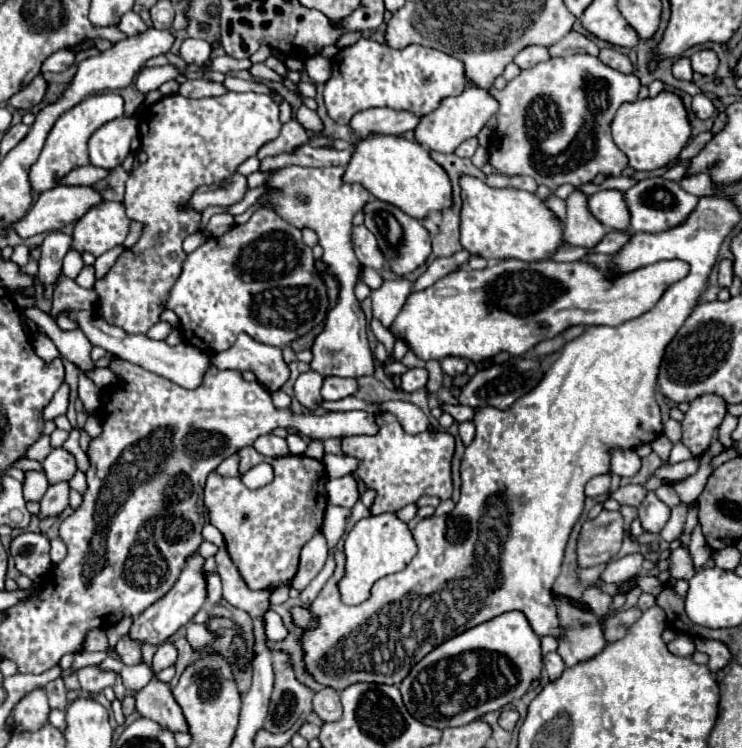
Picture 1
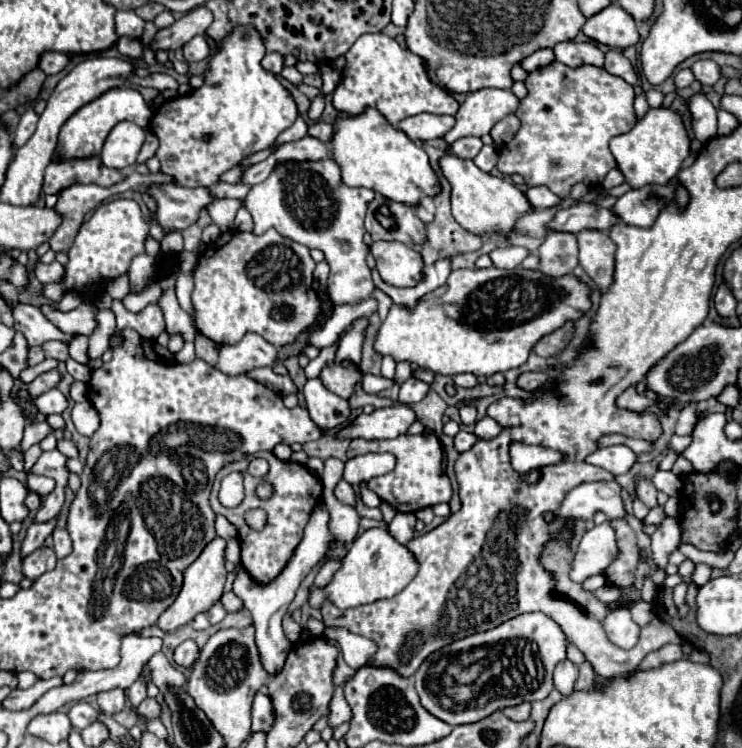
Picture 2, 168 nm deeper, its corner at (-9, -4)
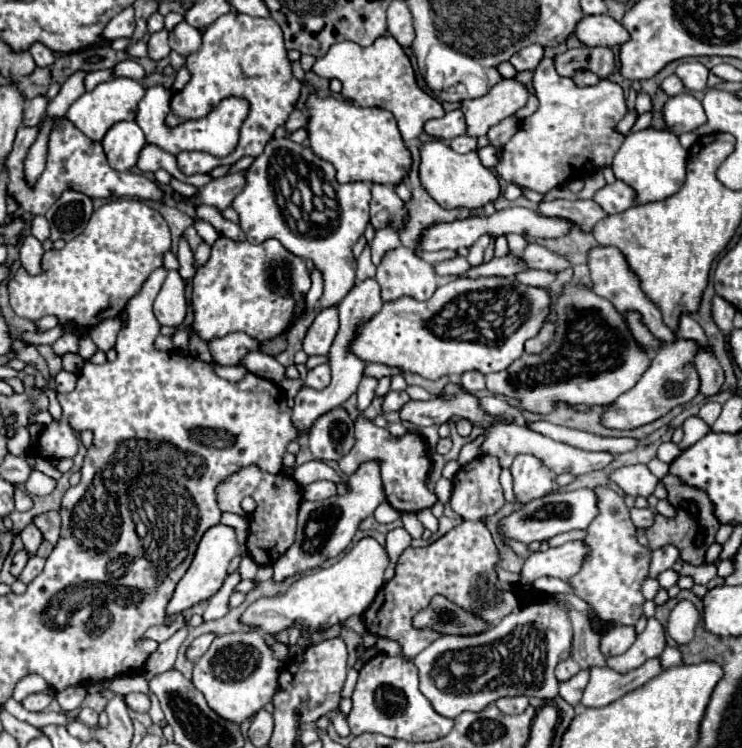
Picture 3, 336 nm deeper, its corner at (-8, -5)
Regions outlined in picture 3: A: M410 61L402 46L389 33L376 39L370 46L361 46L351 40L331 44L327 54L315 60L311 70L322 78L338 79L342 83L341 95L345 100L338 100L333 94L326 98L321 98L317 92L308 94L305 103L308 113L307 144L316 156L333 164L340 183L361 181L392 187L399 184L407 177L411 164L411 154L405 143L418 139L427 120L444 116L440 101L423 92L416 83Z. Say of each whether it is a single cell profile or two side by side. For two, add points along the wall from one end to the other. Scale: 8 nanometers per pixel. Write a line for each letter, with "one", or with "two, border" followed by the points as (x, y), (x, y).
A: two, border (345, 99), (350, 99), (362, 106), (385, 108), (393, 116), (401, 140), (404, 143)

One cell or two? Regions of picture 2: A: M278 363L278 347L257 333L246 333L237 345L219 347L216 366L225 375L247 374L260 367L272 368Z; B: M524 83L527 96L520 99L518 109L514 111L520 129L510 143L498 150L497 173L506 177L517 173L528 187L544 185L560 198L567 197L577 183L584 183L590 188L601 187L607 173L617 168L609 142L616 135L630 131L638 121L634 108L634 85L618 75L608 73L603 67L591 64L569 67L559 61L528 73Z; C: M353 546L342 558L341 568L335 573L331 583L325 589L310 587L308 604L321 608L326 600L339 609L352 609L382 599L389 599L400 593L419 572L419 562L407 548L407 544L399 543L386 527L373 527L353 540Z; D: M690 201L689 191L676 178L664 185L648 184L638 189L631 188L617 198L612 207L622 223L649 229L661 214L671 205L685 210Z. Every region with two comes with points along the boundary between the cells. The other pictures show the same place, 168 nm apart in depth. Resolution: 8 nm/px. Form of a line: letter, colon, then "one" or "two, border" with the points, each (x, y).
A: one
B: one
C: one
D: one

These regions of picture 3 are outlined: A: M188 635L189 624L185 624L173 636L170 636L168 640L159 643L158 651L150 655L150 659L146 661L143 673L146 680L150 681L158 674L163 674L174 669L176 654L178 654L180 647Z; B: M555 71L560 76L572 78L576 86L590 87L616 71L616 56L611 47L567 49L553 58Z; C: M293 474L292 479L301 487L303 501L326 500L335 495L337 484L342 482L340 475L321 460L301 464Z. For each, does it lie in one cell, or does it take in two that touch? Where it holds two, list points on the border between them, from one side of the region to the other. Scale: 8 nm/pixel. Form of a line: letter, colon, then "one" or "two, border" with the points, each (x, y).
A: one
B: two, border (572, 78), (579, 70), (592, 71), (600, 78)
C: two, border (336, 484), (327, 479), (320, 479), (301, 487)

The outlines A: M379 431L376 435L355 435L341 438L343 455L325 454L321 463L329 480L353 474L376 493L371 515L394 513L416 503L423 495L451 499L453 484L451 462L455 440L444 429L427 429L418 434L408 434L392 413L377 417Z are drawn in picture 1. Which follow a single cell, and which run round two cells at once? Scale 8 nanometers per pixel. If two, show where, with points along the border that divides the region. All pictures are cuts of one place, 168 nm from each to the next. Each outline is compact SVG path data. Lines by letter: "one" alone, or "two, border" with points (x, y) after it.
A: two, border (343, 454), (352, 454), (358, 460), (358, 466), (354, 474)

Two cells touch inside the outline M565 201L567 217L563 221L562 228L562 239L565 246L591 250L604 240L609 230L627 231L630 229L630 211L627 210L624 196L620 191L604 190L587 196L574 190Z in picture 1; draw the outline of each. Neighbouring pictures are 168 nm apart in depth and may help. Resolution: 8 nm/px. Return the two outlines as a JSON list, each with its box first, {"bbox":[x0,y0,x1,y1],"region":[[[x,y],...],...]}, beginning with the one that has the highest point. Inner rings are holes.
[{"bbox":[563,190,608,250],"region":[[[574,190],[565,201],[567,217],[563,221],[563,244],[590,250],[598,246],[608,230],[591,215],[587,207],[587,195]]]},{"bbox":[587,190,630,231],"region":[[[604,190],[587,196],[587,207],[591,215],[602,223],[606,230],[627,231],[630,224],[630,211],[622,192]]]}]

